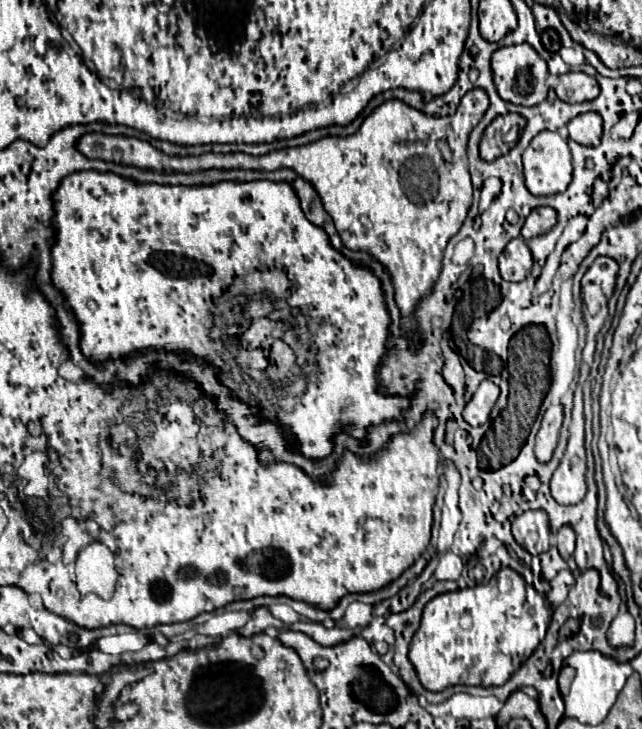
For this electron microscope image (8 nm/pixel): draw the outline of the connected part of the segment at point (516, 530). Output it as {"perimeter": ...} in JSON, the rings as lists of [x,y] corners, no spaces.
{"perimeter":[[[527,510],[517,516],[511,524],[515,542],[525,548],[531,556],[549,550],[549,520],[543,510]]]}

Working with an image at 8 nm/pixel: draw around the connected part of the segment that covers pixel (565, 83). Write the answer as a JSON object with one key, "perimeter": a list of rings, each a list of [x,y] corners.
{"perimeter":[[[567,72],[551,78],[551,88],[563,102],[585,102],[599,96],[599,84],[585,72]]]}

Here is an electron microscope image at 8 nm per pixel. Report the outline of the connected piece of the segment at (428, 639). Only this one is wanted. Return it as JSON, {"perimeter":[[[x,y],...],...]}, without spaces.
{"perimeter":[[[501,568],[487,584],[445,592],[427,602],[419,630],[409,644],[409,662],[413,664],[419,682],[425,690],[441,692],[453,684],[467,686],[501,686],[515,672],[513,658],[529,658],[545,638],[551,618],[551,608],[541,594],[525,592],[525,580],[511,568]]]}

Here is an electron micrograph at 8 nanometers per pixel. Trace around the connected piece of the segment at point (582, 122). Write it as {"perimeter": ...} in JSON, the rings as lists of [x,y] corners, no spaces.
{"perimeter":[[[585,112],[579,114],[577,118],[573,118],[569,124],[569,138],[579,142],[581,146],[597,146],[601,140],[601,116],[595,112]]]}

